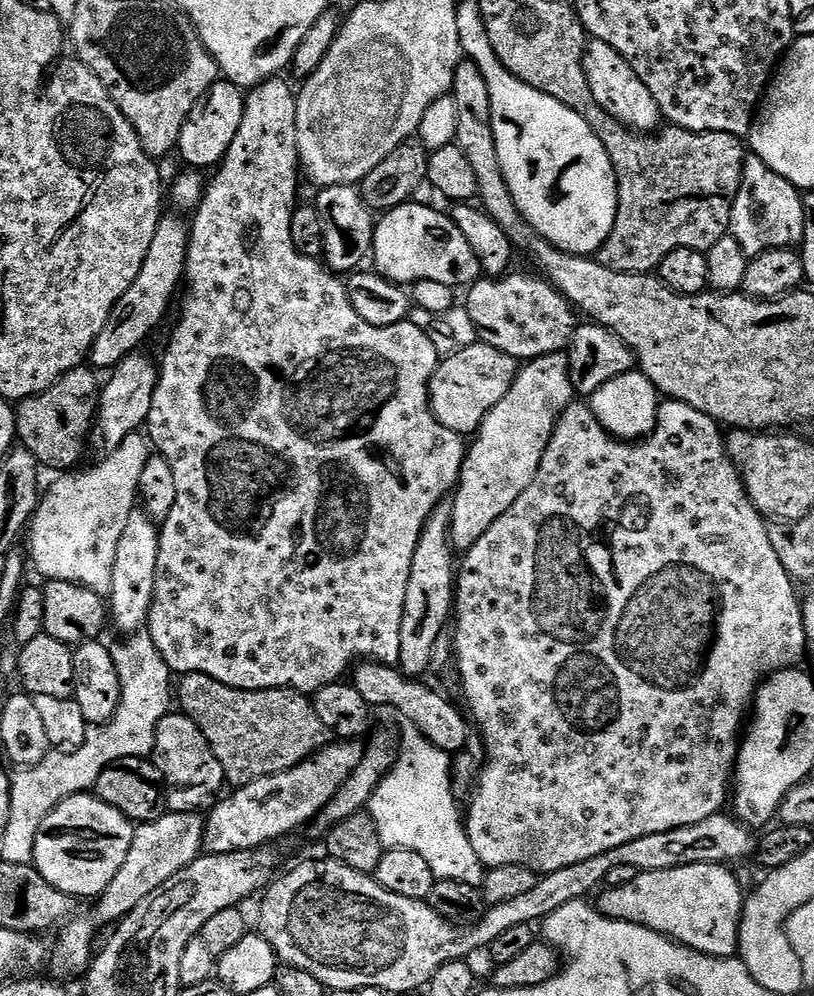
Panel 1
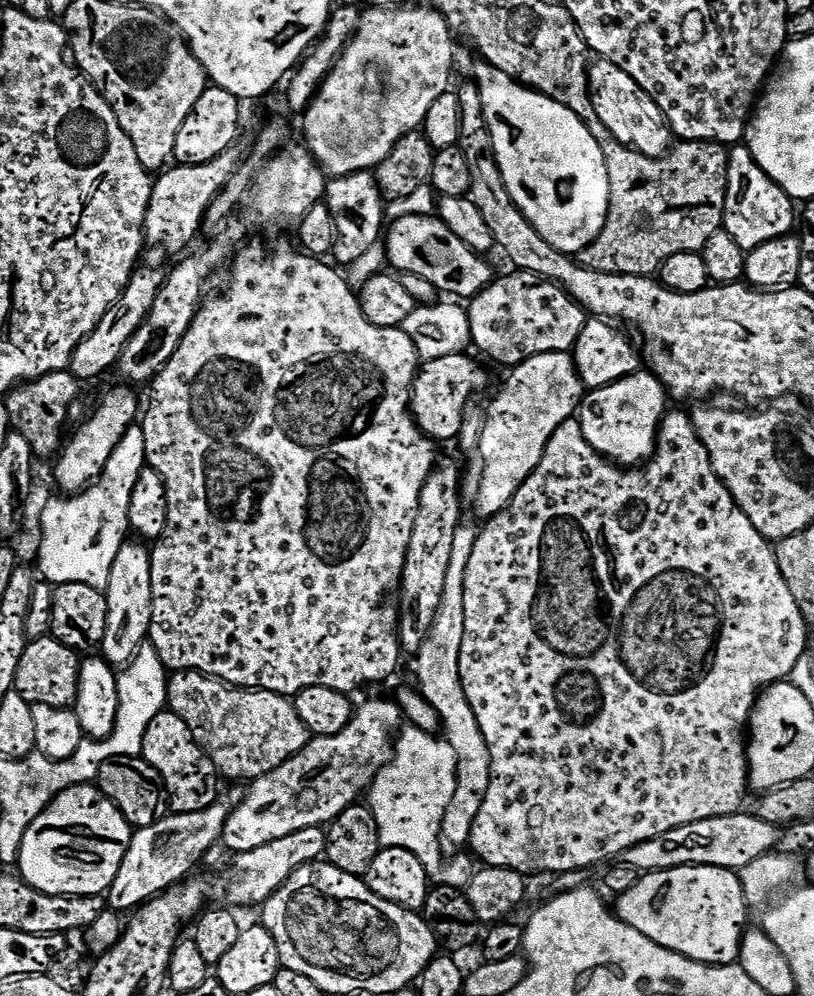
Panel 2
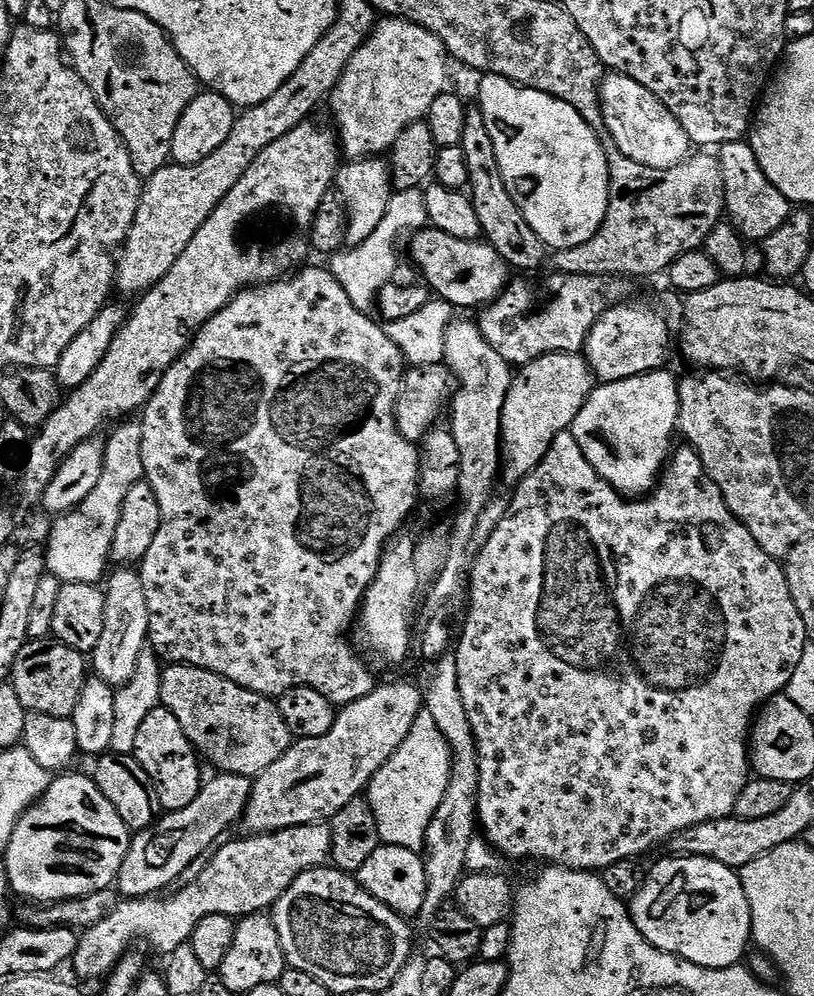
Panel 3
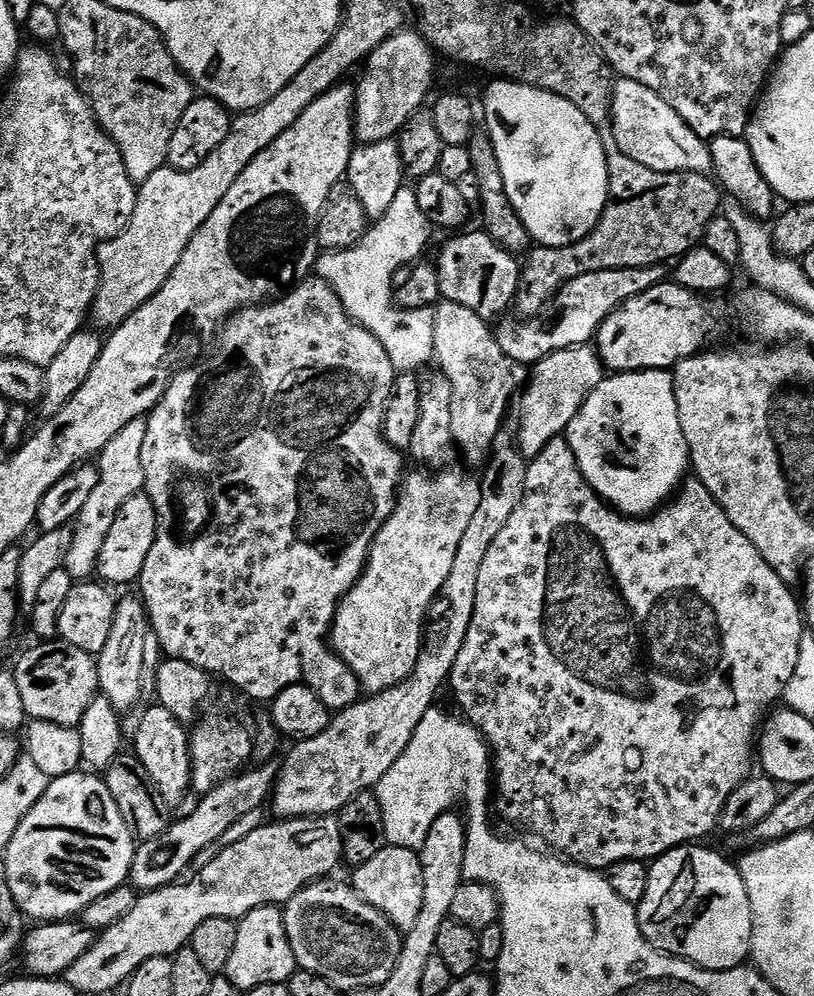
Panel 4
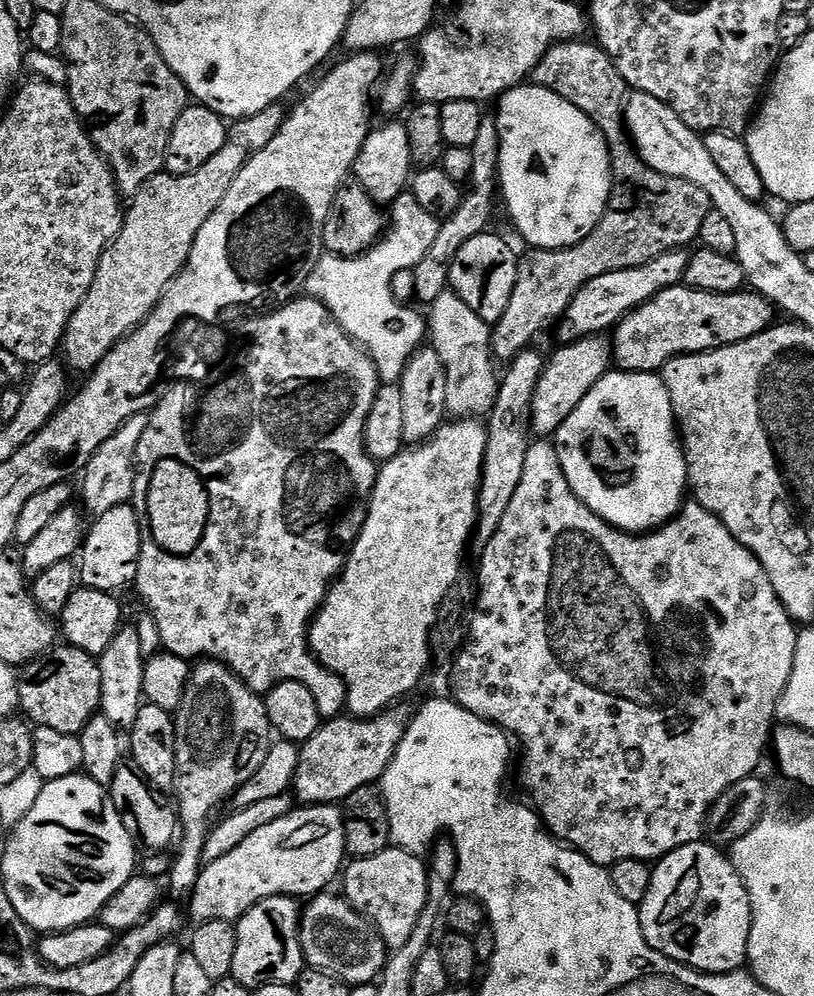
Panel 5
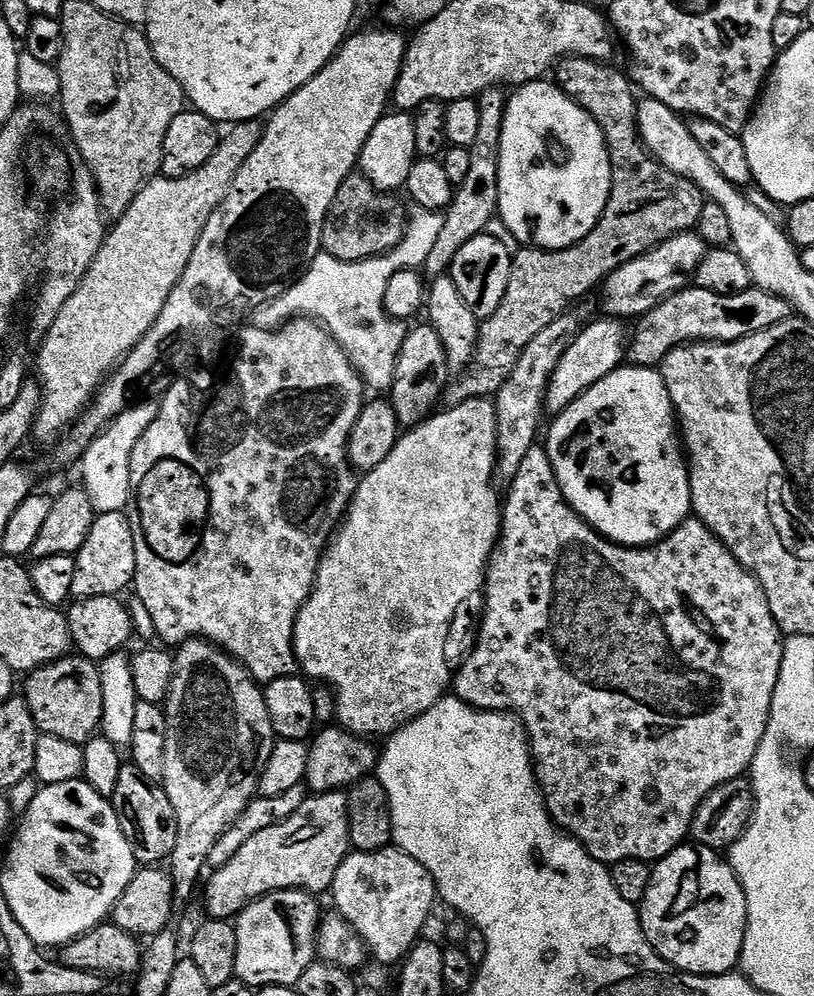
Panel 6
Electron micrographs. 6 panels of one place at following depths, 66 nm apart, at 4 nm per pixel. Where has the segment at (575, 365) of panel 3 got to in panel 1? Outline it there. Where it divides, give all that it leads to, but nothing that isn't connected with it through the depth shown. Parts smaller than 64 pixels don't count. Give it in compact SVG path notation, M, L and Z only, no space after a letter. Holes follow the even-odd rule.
M564 352L539 356L521 367L514 386L510 386L506 398L486 414L464 453L460 482L450 500L452 547L457 553L469 552L474 542L518 502L522 490L534 482L534 474L538 474L538 466L542 466L556 423L572 403L574 393Z

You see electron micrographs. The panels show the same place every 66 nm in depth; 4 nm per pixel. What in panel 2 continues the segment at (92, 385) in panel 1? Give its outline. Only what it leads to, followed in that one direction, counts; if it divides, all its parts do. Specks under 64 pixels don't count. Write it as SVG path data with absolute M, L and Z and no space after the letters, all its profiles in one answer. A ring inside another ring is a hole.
M65 370L46 374L37 380L29 380L7 393L3 403L8 411L11 431L26 438L36 458L52 455L55 457L61 451L66 440L64 423L68 420L68 411L71 410L72 403L80 396L80 388L81 381L77 380L71 371Z

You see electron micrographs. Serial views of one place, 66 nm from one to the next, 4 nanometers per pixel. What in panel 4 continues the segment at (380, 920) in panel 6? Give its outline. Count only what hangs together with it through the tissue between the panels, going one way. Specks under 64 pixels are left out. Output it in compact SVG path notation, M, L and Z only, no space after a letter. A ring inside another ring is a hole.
M386 846L370 862L355 865L356 872L350 877L350 883L358 895L374 910L382 913L386 919L399 928L401 933L410 930L422 911L422 866L415 851L406 848Z

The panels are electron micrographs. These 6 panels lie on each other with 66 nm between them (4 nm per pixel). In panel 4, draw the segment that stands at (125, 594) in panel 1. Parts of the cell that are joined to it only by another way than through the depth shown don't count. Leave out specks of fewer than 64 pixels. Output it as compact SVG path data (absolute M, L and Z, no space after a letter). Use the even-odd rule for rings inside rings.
M133 594L116 601L114 626L110 626L110 638L102 646L96 665L100 679L100 691L116 711L127 714L140 698L140 683L146 679L144 670L144 647L150 635L148 609L139 595Z

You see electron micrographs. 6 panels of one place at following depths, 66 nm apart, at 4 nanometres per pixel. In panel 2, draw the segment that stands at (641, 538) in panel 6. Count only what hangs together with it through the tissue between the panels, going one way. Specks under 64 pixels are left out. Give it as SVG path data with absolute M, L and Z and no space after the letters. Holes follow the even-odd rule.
M641 370L605 388L591 389L580 402L580 429L599 456L621 466L640 466L656 453L658 429L669 407L668 400L664 383L651 371Z

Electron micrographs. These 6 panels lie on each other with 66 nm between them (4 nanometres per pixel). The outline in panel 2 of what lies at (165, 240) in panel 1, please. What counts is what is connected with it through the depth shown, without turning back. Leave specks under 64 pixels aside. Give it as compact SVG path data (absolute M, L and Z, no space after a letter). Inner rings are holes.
M160 266L137 267L118 302L110 306L110 310L106 310L102 322L98 322L96 329L74 350L70 371L77 380L96 380L107 368L115 369L119 365L120 356L126 350L130 338L134 338L134 334L146 322L154 306L154 298L158 298L162 290L165 275L165 269Z

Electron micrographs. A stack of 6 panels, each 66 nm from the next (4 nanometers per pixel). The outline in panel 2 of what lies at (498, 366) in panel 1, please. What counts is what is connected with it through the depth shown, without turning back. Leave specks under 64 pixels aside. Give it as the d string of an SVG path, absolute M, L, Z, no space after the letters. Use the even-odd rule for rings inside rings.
M455 352L453 356L446 358L423 361L417 373L412 387L412 415L416 418L416 425L434 441L452 440L456 435L459 437L464 431L472 399L488 388L487 370L468 355Z

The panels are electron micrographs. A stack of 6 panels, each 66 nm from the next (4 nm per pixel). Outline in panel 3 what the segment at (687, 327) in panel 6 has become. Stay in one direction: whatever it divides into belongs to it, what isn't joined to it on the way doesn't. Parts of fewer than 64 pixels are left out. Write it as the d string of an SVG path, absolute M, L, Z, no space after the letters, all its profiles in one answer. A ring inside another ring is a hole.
M617 302L607 308L594 322L594 330L586 338L582 355L600 384L622 382L626 378L659 372L665 367L668 355L674 352L674 328L652 304Z

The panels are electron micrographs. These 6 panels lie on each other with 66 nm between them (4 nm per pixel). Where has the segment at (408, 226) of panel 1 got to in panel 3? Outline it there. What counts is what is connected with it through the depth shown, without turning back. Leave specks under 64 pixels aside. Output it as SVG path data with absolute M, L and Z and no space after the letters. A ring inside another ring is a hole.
M431 226L415 233L413 240L416 241L412 244L411 263L418 272L420 267L421 277L424 275L428 279L427 287L453 309L483 309L495 302L510 283L508 263L487 242L454 238L450 233Z

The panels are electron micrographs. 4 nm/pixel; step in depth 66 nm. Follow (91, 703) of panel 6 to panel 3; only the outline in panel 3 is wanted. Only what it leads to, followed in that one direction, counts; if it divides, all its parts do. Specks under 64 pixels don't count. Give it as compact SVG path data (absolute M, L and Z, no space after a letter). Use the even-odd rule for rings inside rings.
M55 638L33 640L18 654L10 686L18 694L29 714L50 714L54 718L70 718L82 698L84 683L90 675L90 664L85 653L60 643Z

